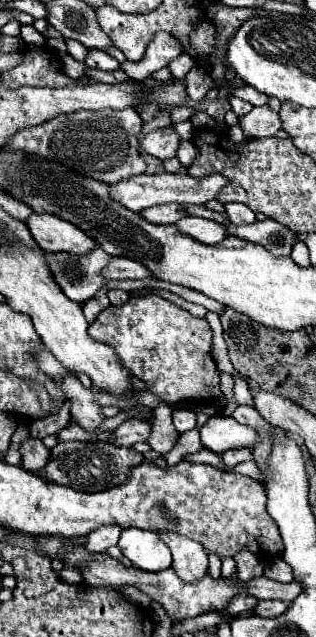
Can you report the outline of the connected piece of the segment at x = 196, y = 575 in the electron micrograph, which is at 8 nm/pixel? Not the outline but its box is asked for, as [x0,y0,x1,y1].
[159,532,209,582]

